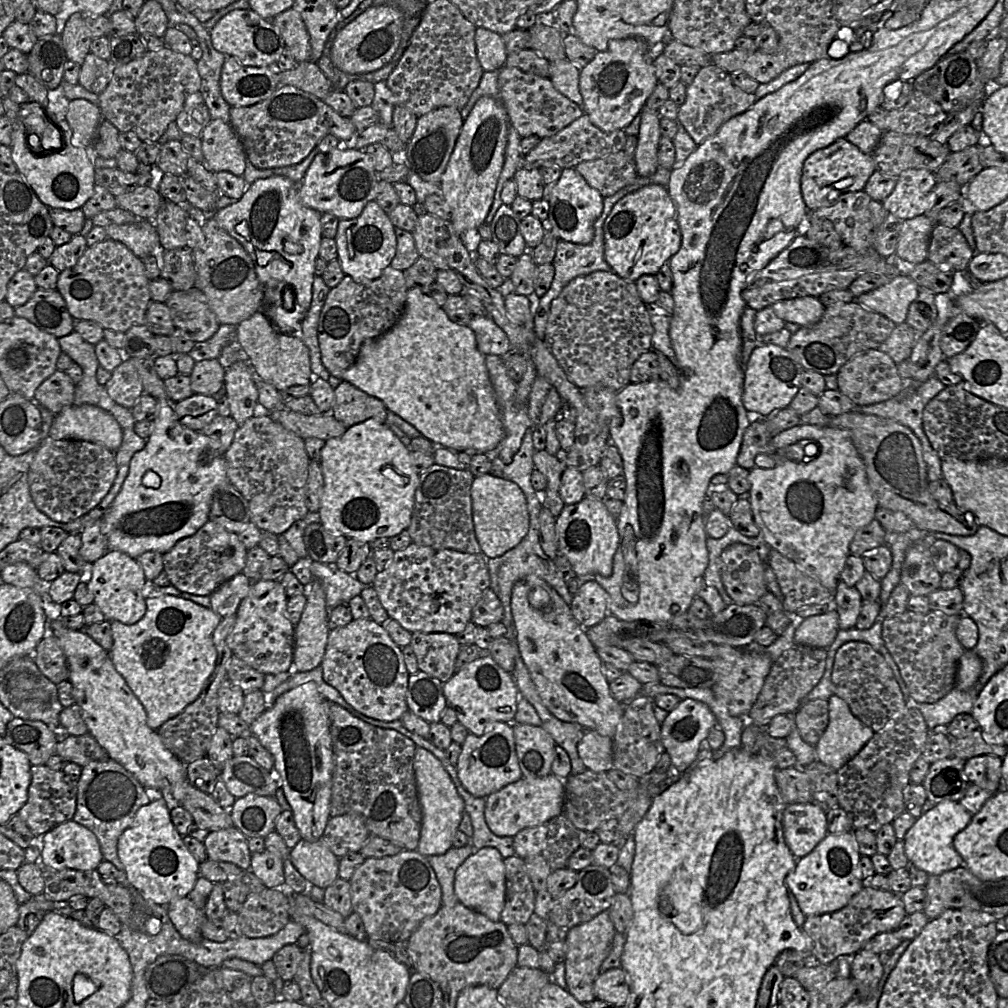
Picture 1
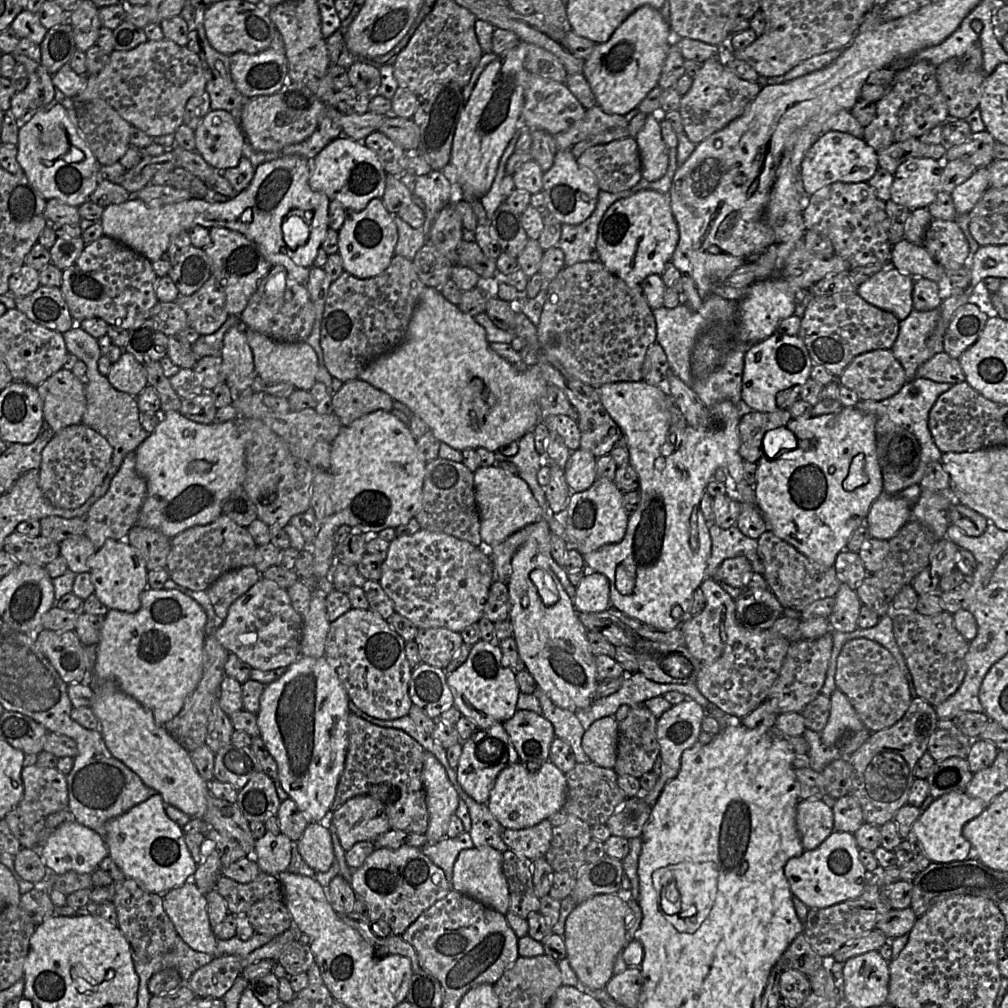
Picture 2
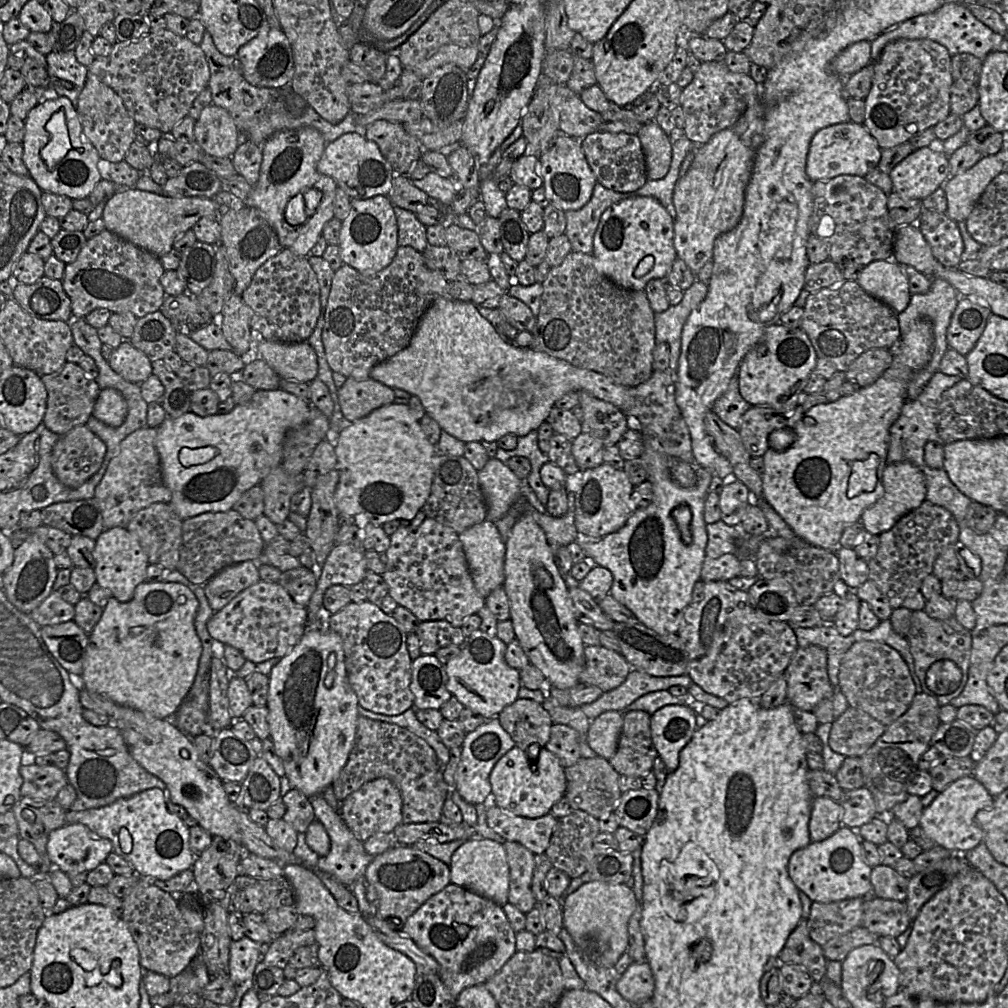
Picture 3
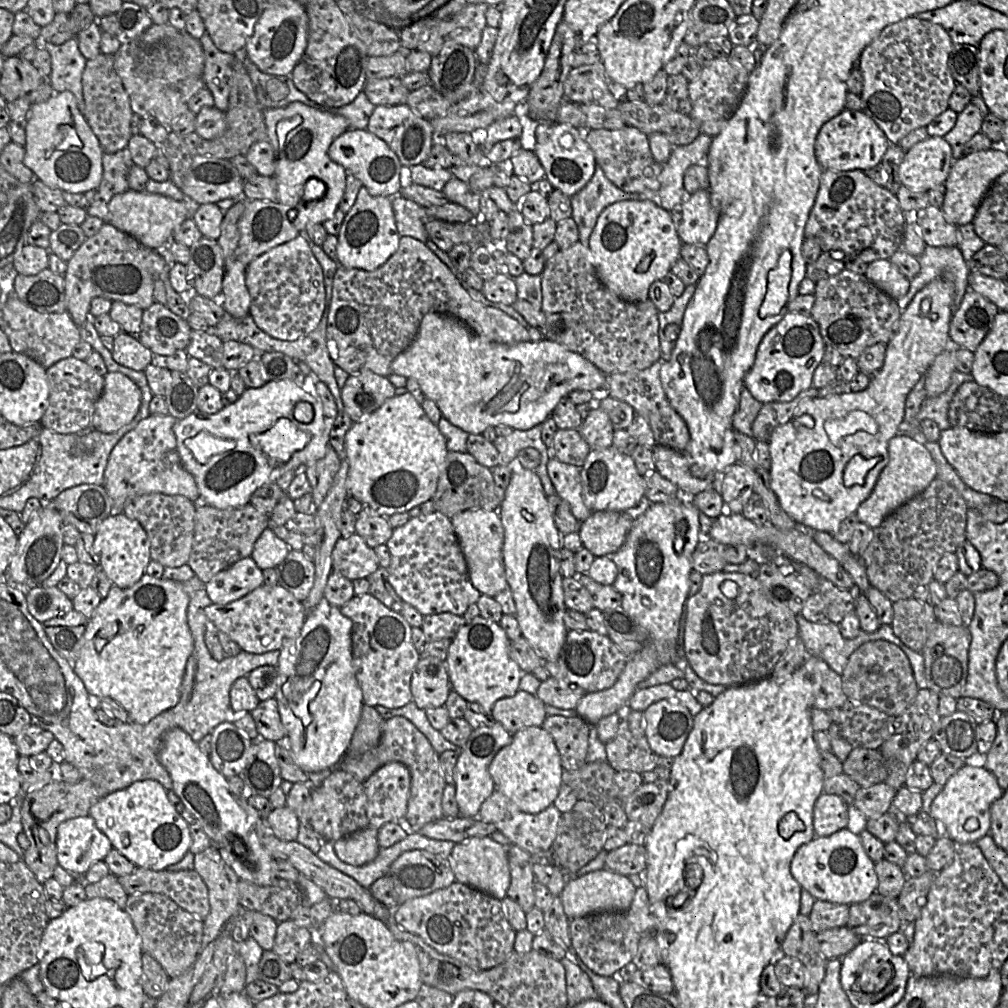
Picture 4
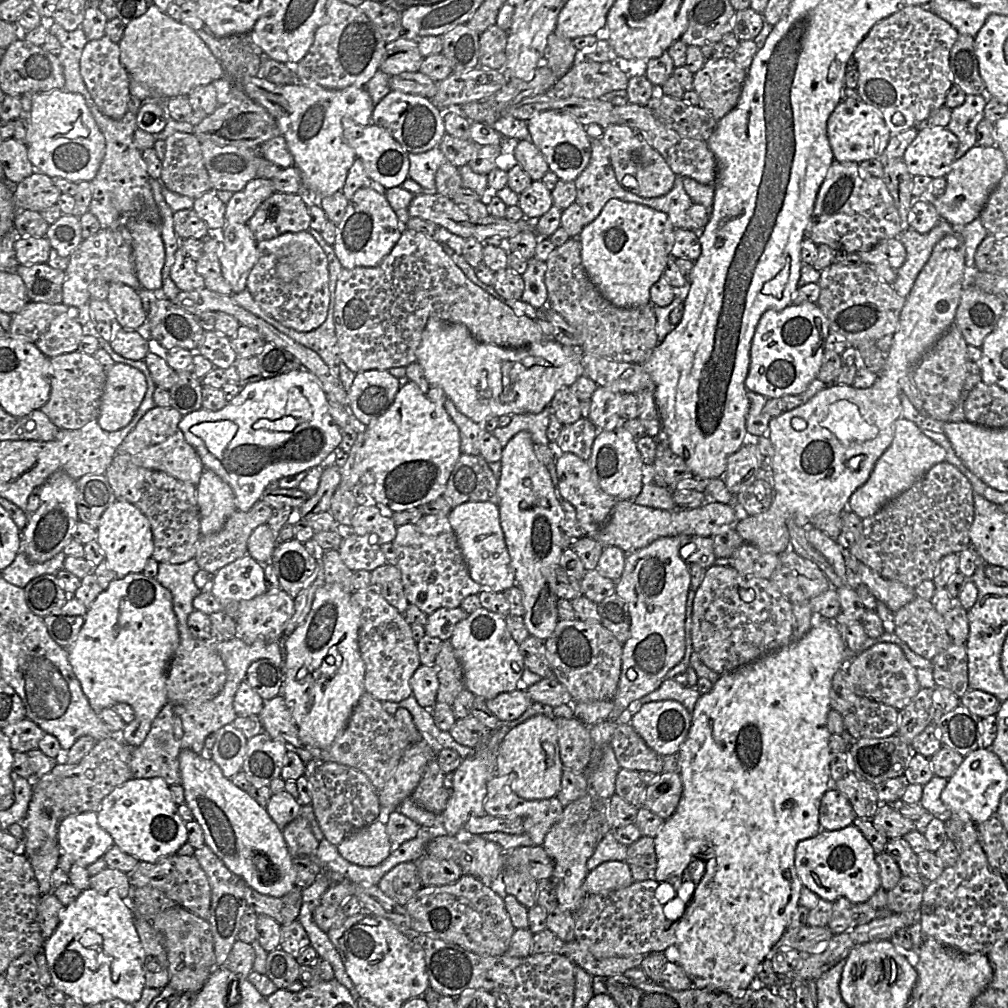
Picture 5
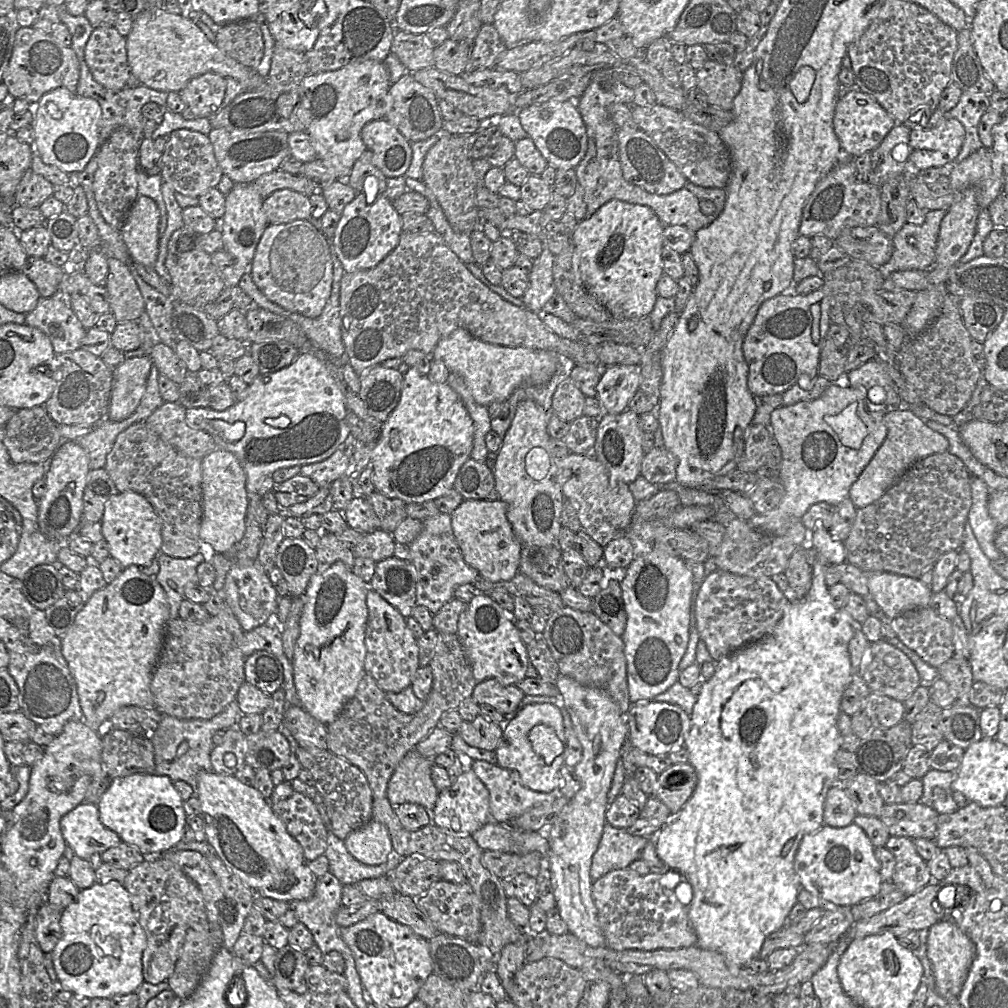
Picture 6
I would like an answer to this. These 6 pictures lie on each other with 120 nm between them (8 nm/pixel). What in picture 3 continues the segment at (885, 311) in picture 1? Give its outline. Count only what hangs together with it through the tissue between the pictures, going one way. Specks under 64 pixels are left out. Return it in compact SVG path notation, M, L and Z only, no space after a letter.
M893 259L873 261L866 265L857 281L868 294L898 313L904 311L910 303L907 276L903 267Z

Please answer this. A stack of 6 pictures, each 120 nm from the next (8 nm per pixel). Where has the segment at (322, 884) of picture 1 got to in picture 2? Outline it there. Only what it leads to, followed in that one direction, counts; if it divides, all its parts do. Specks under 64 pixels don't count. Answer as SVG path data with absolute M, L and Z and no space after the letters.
M311 822L297 841L303 860L316 872L326 872L332 866L335 855L332 838L327 827Z

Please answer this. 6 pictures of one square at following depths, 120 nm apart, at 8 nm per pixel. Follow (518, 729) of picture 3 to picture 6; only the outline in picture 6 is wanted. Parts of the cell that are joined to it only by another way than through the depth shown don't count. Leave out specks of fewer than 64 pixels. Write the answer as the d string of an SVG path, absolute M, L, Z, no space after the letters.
M495 678L476 683L472 698L479 704L488 704L503 715L517 709L525 694L517 685L504 686Z

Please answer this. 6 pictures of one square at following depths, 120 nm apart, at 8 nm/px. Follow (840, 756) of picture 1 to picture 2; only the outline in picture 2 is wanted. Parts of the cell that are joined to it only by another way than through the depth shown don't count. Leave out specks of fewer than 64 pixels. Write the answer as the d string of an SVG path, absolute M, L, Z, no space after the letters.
M837 688L830 695L830 714L826 726L820 733L826 747L834 747L846 732L866 728L844 693Z

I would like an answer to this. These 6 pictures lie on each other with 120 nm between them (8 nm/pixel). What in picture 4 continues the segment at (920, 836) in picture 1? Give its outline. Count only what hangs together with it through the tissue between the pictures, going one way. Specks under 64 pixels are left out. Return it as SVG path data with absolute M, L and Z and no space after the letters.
M965 764L942 786L931 803L929 814L934 820L944 823L947 837L953 842L976 843L980 838L990 834L990 807L1001 798L1004 791L995 776L985 767Z

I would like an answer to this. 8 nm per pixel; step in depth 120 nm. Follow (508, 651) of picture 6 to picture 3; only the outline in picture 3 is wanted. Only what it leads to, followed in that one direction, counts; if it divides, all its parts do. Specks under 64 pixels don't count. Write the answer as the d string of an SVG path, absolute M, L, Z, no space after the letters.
M477 629L465 637L460 652L445 665L448 681L447 690L464 707L481 714L487 720L497 717L508 705L518 699L520 689L520 671L509 666L505 661L507 644L496 635L490 636Z

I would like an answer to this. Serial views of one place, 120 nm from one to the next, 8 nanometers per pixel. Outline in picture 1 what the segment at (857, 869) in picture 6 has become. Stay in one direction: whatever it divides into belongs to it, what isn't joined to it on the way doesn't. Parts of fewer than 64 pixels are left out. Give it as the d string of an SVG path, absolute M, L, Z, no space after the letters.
M852 832L842 834L828 833L825 838L808 855L798 859L793 871L785 878L786 888L794 894L798 905L806 917L835 912L846 906L853 896L863 888L861 871L859 869L859 853Z

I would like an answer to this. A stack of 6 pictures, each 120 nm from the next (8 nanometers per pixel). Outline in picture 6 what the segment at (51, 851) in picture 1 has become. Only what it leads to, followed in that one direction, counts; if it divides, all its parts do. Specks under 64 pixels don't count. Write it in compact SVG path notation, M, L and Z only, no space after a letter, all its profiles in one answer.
M81 803L66 813L60 820L60 829L74 855L89 862L94 853L122 842L118 834L100 822L98 807L93 803Z

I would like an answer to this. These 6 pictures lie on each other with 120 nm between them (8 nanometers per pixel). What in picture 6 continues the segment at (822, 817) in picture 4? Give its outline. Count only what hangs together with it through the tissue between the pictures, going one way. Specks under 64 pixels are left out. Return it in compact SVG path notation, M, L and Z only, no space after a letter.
M831 787L824 801L824 824L834 828L846 827L854 823L856 815L853 801L845 789Z

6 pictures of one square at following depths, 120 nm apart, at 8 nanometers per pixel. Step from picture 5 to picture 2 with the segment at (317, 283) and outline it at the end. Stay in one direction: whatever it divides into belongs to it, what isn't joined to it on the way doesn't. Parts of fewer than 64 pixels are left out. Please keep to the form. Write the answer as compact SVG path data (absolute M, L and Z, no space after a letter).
M275 265L259 281L256 291L240 314L240 321L245 328L260 332L276 341L302 342L311 333L315 316L307 286L287 276L283 266Z

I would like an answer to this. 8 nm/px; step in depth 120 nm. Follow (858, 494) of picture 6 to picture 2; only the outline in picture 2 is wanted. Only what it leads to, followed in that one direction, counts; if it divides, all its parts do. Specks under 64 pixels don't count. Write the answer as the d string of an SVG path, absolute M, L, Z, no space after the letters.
M882 491L865 519L864 525L870 536L880 540L891 539L911 519L913 504L905 498Z

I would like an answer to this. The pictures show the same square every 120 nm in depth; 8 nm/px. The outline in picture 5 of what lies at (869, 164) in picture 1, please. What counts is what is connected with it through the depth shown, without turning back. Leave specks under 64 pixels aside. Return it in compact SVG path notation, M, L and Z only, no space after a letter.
M861 99L841 101L827 121L827 136L837 162L861 163L880 159L890 140L891 133L880 112Z

